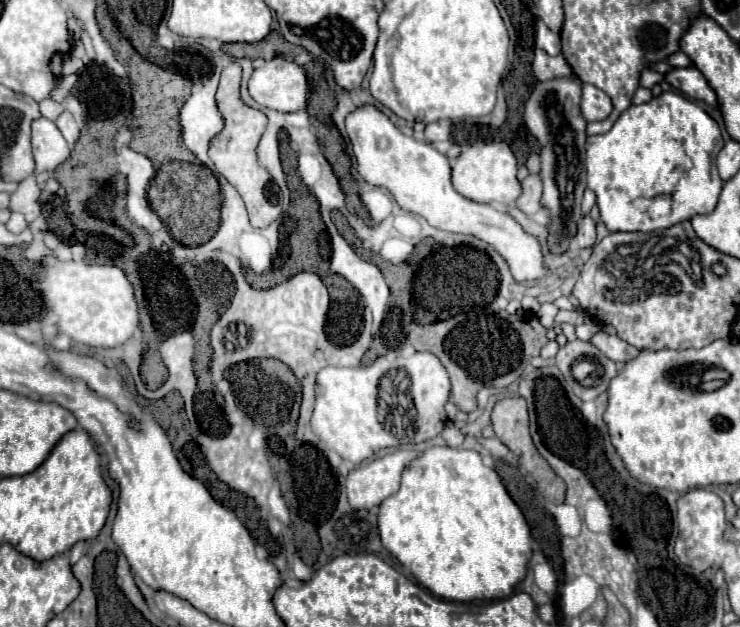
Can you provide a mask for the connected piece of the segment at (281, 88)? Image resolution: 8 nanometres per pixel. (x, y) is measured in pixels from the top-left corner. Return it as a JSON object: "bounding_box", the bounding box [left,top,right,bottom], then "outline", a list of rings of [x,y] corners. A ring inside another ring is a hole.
{"bounding_box":[248,57,310,113],"outline":[[[274,57],[256,67],[248,91],[260,105],[282,113],[302,111],[308,107],[310,99],[310,85],[304,67],[282,57]]]}

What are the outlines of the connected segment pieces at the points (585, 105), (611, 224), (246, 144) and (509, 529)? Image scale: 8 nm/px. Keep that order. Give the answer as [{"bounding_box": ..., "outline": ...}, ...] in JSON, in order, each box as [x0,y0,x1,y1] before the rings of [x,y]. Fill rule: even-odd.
[{"bounding_box":[580,83,612,121],"outline":[[[584,83],[580,111],[582,111],[586,121],[602,121],[610,115],[612,103],[610,103],[608,95],[602,89],[598,89],[592,83]]]},{"bounding_box":[586,91,724,231],"outline":[[[664,91],[648,103],[626,109],[612,129],[604,135],[586,139],[588,187],[596,193],[600,219],[608,231],[656,231],[690,219],[696,213],[710,213],[720,195],[723,181],[716,171],[710,172],[712,157],[724,147],[718,123],[694,101],[676,91]]]},{"bounding_box":[210,63,284,227],"outline":[[[230,63],[220,77],[220,87],[216,93],[216,103],[218,109],[224,117],[224,129],[222,133],[210,143],[210,159],[214,161],[216,169],[238,189],[238,193],[242,195],[248,215],[250,215],[250,223],[254,227],[268,227],[272,221],[276,221],[282,213],[284,205],[284,195],[280,193],[280,201],[276,203],[276,191],[280,191],[280,187],[274,185],[272,175],[268,173],[266,167],[262,167],[258,163],[258,143],[262,139],[262,133],[266,131],[268,125],[268,117],[260,111],[260,109],[252,109],[248,107],[242,97],[240,97],[240,81],[242,81],[242,67],[240,63]]]},{"bounding_box":[378,447,532,603],"outline":[[[430,447],[430,449],[424,451],[424,455],[420,459],[412,461],[402,473],[400,491],[382,501],[380,511],[378,511],[378,529],[380,529],[382,545],[404,565],[404,569],[408,569],[416,577],[416,581],[420,585],[424,585],[430,593],[436,593],[438,597],[448,599],[448,601],[468,603],[468,601],[476,601],[476,599],[502,599],[502,597],[512,595],[514,587],[520,581],[524,581],[526,571],[528,571],[528,563],[530,563],[530,557],[532,557],[532,533],[528,531],[528,523],[524,519],[524,513],[512,501],[512,497],[508,495],[508,491],[502,485],[498,473],[492,467],[486,467],[482,463],[482,457],[476,451],[462,449],[462,447],[458,447],[458,449],[452,449],[452,447]]]}]

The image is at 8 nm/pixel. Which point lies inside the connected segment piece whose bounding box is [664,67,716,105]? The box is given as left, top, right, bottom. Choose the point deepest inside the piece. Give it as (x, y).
(689, 80)

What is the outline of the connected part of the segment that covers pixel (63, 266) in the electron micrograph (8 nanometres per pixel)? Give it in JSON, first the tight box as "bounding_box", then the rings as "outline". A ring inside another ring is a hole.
{"bounding_box":[40,259,140,347],"outline":[[[52,259],[46,265],[40,291],[44,305],[60,317],[60,333],[72,337],[76,343],[88,347],[118,347],[140,329],[134,287],[126,273],[116,265],[90,265],[74,261],[62,263]]]}

